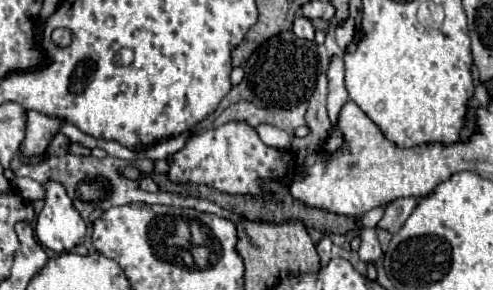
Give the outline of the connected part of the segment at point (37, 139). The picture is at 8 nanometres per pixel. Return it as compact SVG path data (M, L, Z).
M35 110L25 112L25 138L21 142L21 154L23 156L39 156L47 150L47 144L55 132L59 132L59 126L63 124L61 120L55 120L51 116L43 116Z

